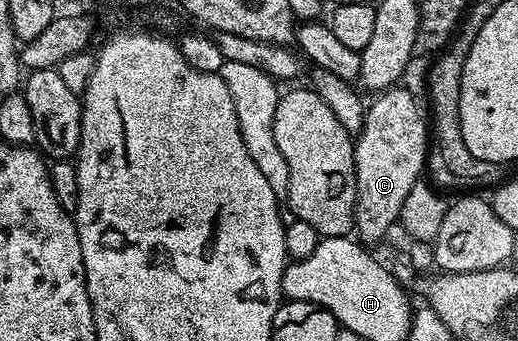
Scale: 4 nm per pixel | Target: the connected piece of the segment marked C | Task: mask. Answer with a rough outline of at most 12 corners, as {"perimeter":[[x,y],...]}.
{"perimeter":[[403,87],[378,92],[353,147],[355,233],[373,247],[422,180],[431,133]]}

